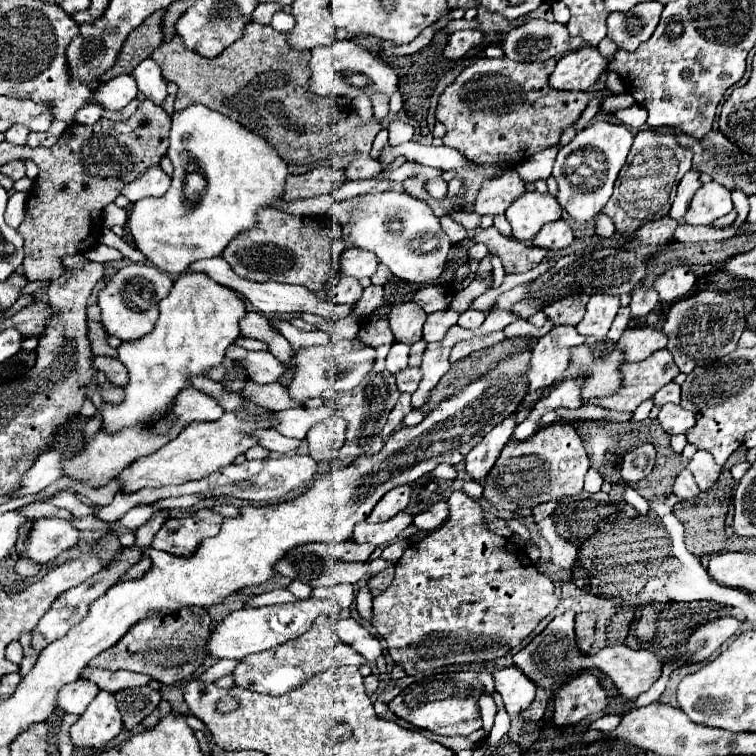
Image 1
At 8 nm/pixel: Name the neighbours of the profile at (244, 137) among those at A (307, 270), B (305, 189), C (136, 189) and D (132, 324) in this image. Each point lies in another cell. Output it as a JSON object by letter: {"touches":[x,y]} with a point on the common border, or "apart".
{"A":{"touches":[246,230]},"B":{"touches":[285,187]},"C":{"touches":[155,196]},"D":{"touches":[155,266]}}

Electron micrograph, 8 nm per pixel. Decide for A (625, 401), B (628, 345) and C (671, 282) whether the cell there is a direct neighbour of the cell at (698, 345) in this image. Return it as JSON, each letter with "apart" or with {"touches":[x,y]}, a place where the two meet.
{"A":{"touches":[673,359]},"B":{"touches":[665,335]},"C":{"touches":[683,297]}}

